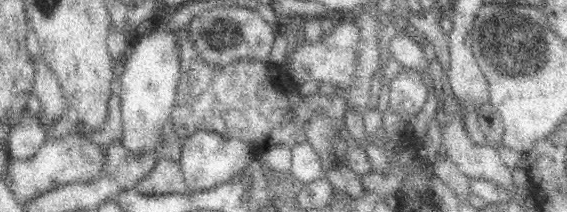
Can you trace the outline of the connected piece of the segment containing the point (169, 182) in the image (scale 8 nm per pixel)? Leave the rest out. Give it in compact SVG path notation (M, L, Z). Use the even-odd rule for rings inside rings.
M161 154L157 168L142 178L135 189L138 193L149 196L184 194L185 183L180 165Z

